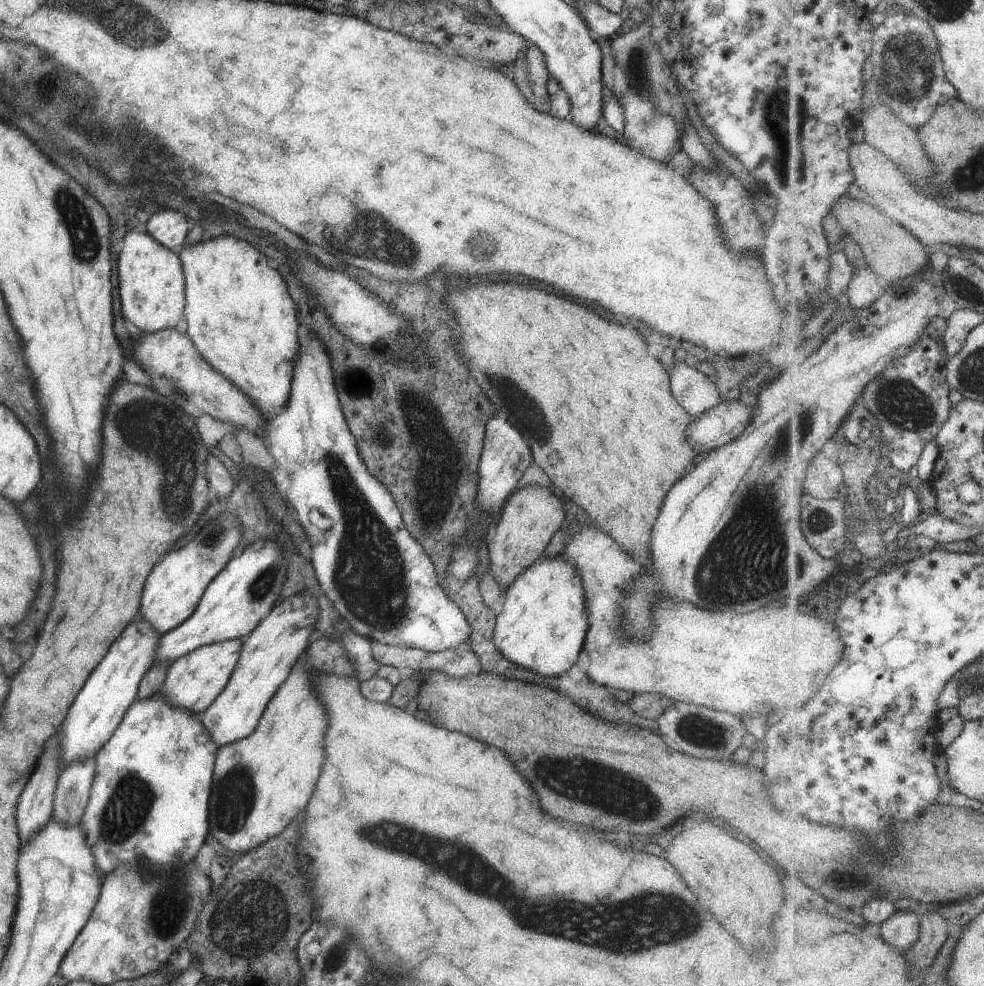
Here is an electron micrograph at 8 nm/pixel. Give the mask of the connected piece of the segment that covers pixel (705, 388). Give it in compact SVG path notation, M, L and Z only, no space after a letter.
M685 361L674 362L669 378L673 398L692 416L705 412L720 402L721 398L713 378L695 369Z

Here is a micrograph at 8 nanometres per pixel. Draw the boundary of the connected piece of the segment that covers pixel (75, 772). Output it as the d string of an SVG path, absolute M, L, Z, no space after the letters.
M90 756L61 769L53 792L51 819L55 822L79 825L88 802L95 764L94 756Z

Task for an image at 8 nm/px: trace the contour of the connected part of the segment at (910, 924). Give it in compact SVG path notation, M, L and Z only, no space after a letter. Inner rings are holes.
M912 908L896 913L880 926L880 937L896 951L905 953L920 939L920 913Z

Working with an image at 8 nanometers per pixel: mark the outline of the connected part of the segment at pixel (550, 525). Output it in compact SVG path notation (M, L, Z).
M537 485L514 490L497 514L498 518L491 528L486 545L487 564L497 586L501 586L504 591L517 574L527 570L542 556L553 534L563 528L566 522L563 506L551 492L553 489Z

